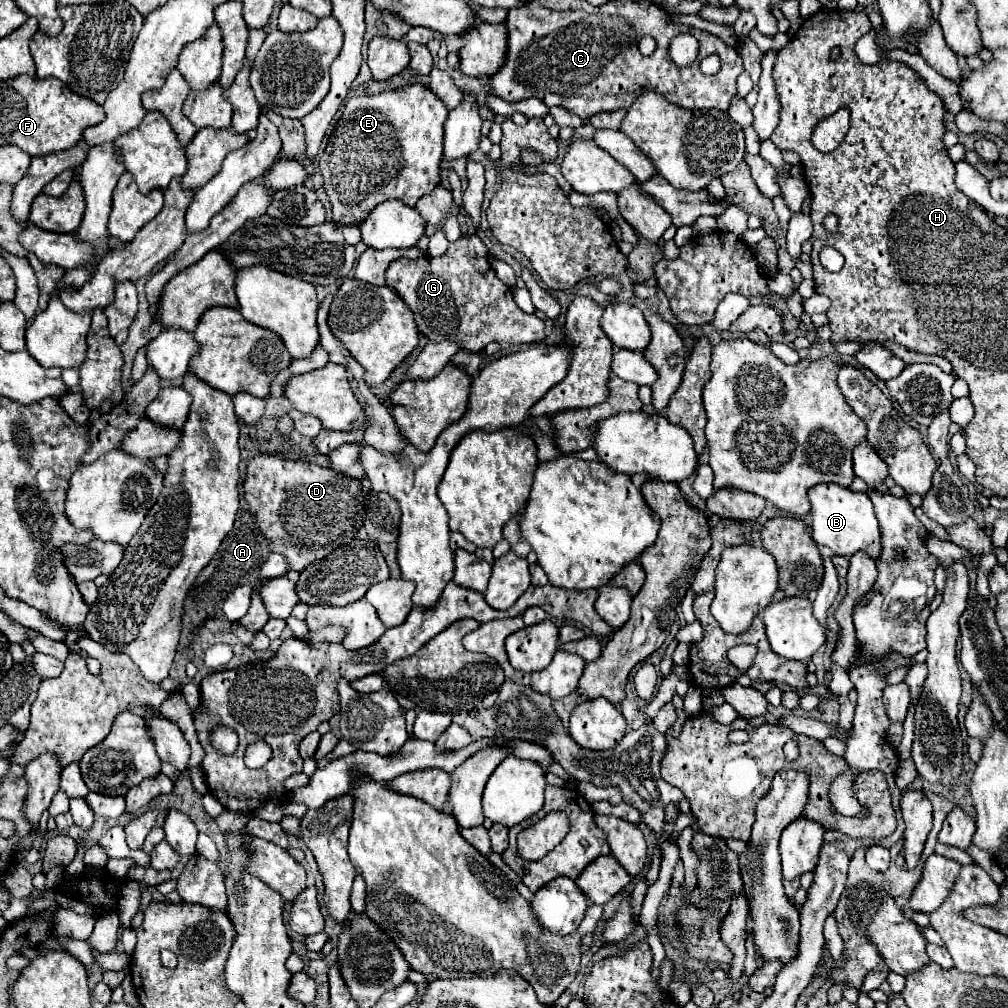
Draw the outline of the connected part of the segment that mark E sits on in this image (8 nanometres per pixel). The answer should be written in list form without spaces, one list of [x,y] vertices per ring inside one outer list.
[[[422,85],[352,97],[318,155],[324,189],[332,205],[332,223],[358,225],[386,199],[400,199],[414,207],[420,197],[428,195],[440,183],[442,125],[446,117],[446,105]]]

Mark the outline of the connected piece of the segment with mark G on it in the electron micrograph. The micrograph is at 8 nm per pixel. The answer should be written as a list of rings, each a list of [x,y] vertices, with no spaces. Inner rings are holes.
[[[472,235],[472,239],[468,237],[450,243],[448,251],[442,257],[422,257],[416,261],[400,257],[386,269],[386,285],[402,297],[402,301],[414,313],[418,331],[430,341],[456,341],[460,349],[466,349],[470,353],[480,353],[492,341],[500,343],[502,347],[540,343],[544,339],[544,321],[540,321],[536,315],[526,315],[514,303],[512,289],[496,277],[490,263],[486,261],[486,253],[488,249],[480,241],[480,237]]]

